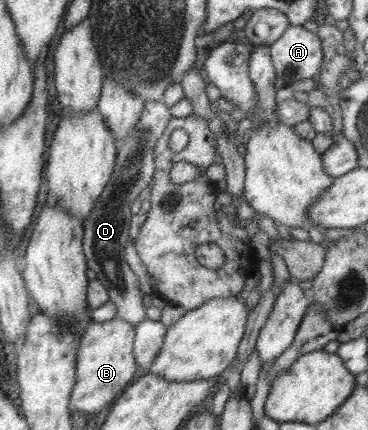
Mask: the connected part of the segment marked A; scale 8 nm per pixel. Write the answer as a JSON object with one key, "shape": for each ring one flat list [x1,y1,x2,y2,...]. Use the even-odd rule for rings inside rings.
{"shape":[[289,25,283,36,270,45,270,53,276,75,286,78,288,83,316,79,324,57,318,33,295,25]]}

